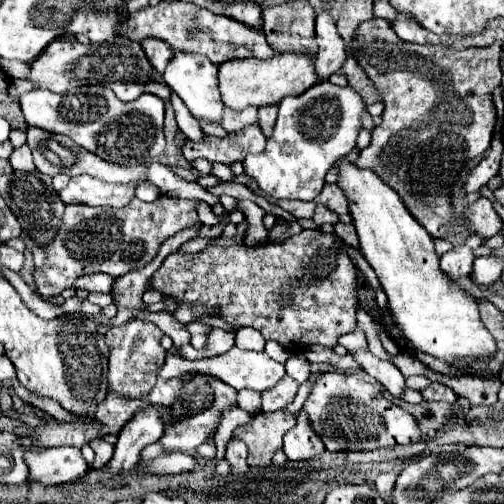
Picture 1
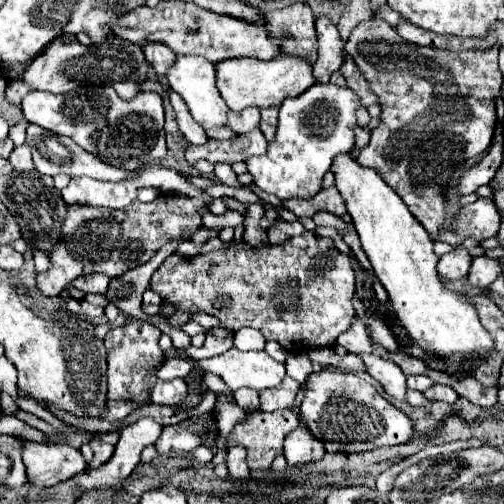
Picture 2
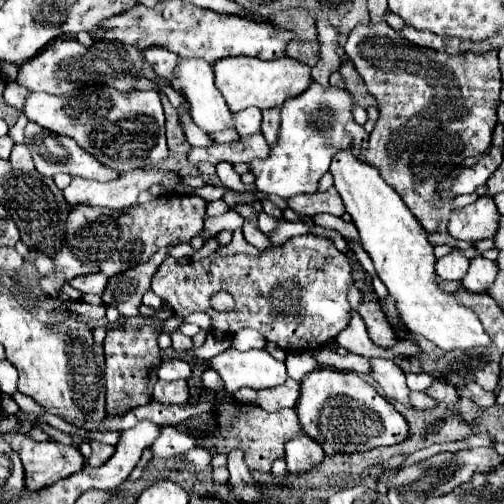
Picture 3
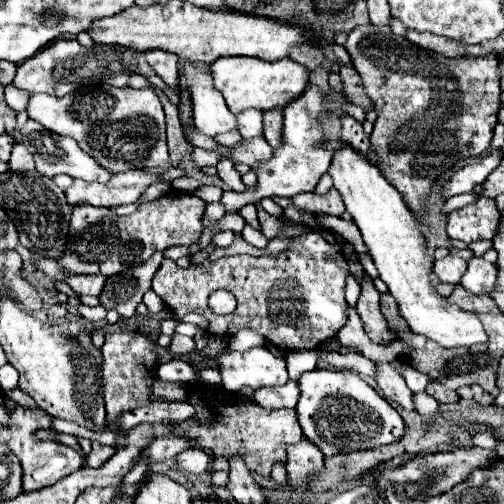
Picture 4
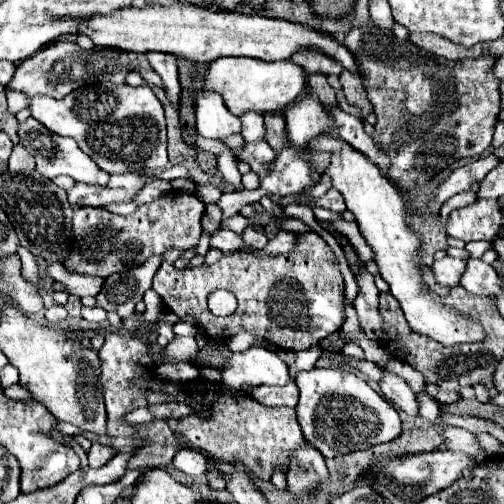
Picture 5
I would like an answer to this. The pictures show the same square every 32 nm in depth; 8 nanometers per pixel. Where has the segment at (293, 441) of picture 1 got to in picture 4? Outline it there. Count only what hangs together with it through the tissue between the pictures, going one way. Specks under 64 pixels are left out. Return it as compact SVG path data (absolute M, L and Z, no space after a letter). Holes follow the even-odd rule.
M302 436L300 444L288 446L286 470L294 486L304 484L316 472L322 472L322 466L324 466L324 454L312 442L308 442L306 436Z

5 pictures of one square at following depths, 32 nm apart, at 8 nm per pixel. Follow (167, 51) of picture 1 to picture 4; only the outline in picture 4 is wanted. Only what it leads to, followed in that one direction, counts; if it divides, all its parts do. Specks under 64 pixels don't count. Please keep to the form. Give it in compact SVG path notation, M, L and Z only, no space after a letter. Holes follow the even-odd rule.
M148 50L144 52L148 64L154 68L154 72L172 88L176 90L178 80L178 56L172 52L160 52L160 50Z

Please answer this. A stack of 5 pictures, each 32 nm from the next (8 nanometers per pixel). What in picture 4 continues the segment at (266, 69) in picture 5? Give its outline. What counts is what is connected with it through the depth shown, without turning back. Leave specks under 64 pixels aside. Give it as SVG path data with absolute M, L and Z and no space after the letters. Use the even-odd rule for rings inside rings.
M220 58L210 68L214 86L222 92L232 114L238 114L246 108L258 110L284 108L286 102L298 98L310 84L308 68L296 64L290 58L282 58L276 62L266 62L258 58Z

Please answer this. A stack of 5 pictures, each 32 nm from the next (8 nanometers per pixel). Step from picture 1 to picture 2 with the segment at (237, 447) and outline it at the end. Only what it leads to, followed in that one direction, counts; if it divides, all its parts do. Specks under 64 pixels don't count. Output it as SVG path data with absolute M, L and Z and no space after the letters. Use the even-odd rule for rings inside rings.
M240 444L230 446L228 454L226 454L226 462L228 462L228 470L230 470L232 478L248 478L250 470L246 464L246 448L244 446L240 446Z

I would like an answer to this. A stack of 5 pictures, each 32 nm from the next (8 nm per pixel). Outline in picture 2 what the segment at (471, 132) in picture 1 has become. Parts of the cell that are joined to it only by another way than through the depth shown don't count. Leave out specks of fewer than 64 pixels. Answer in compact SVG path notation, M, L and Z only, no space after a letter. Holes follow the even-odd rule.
M380 18L356 26L346 42L346 54L356 60L382 104L382 122L372 130L370 144L360 150L356 162L374 168L430 236L440 236L446 230L444 186L462 168L462 162L486 152L492 144L496 126L494 98L502 86L498 50L454 54L410 44Z

